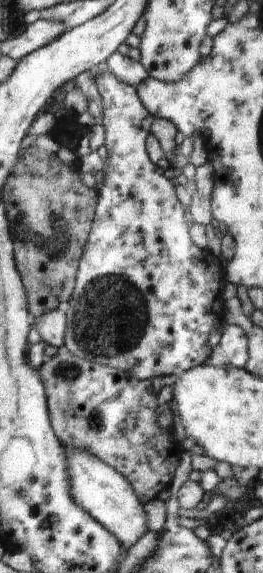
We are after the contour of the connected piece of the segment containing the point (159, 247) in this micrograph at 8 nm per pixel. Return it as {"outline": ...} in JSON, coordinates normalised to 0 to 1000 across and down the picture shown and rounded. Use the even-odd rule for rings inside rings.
{"outline":[[[376,117],[365,129],[388,176],[384,218],[399,227],[407,276],[384,346],[354,398],[293,475],[293,499],[243,532],[259,565],[243,604],[281,621],[342,627],[494,649],[525,663],[589,656],[700,653],[722,642],[776,635],[795,625],[791,590],[829,565],[875,567],[875,548],[852,534],[844,506],[878,492],[844,483],[844,459],[787,431],[764,435],[719,410],[726,386],[684,353],[650,314],[593,300],[555,262],[555,241],[574,232],[582,204],[532,175],[525,155],[449,140],[411,119]]]}

